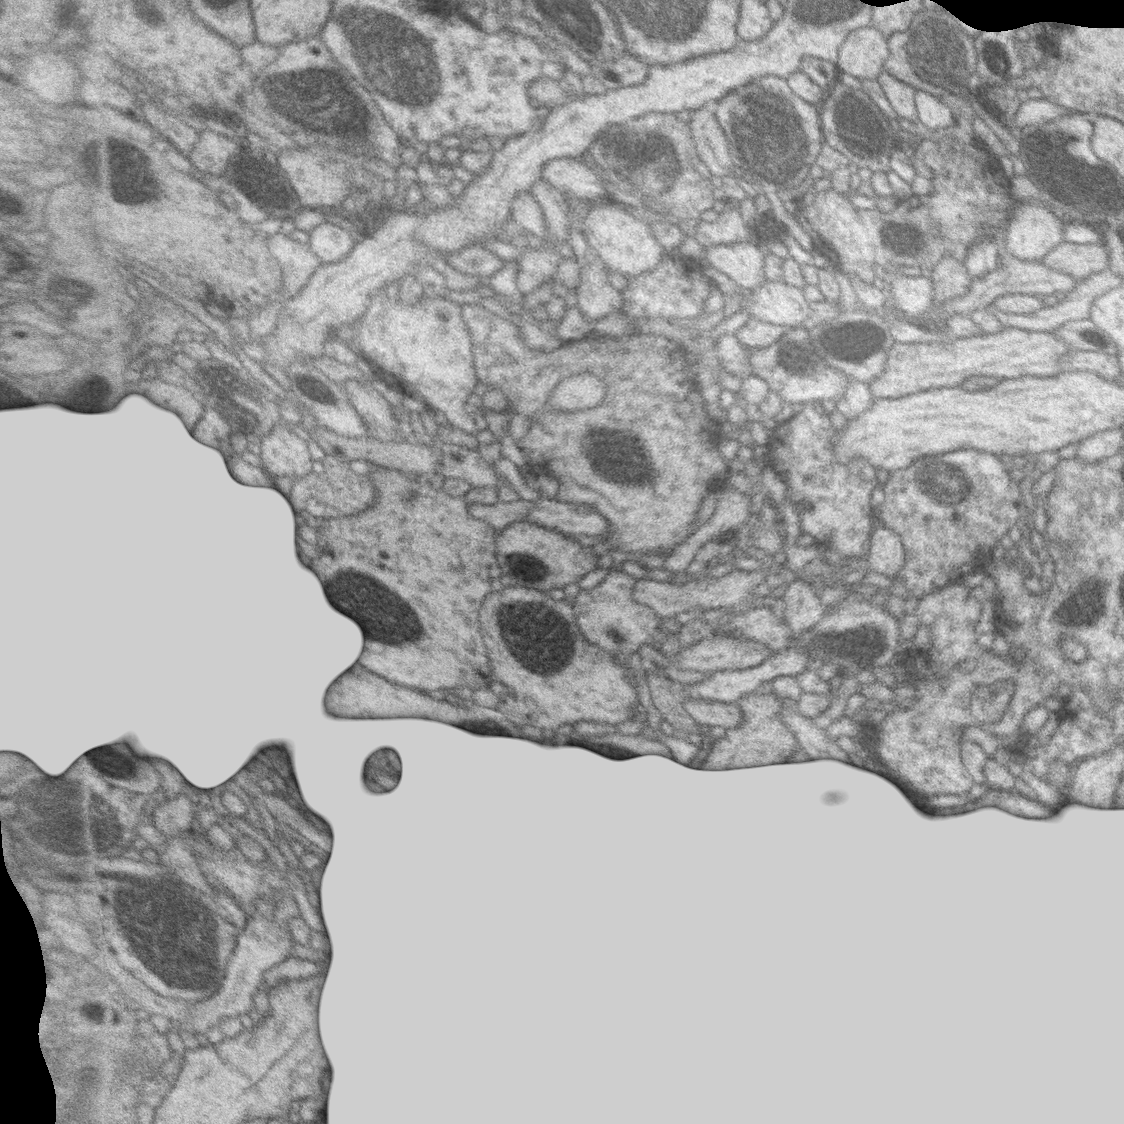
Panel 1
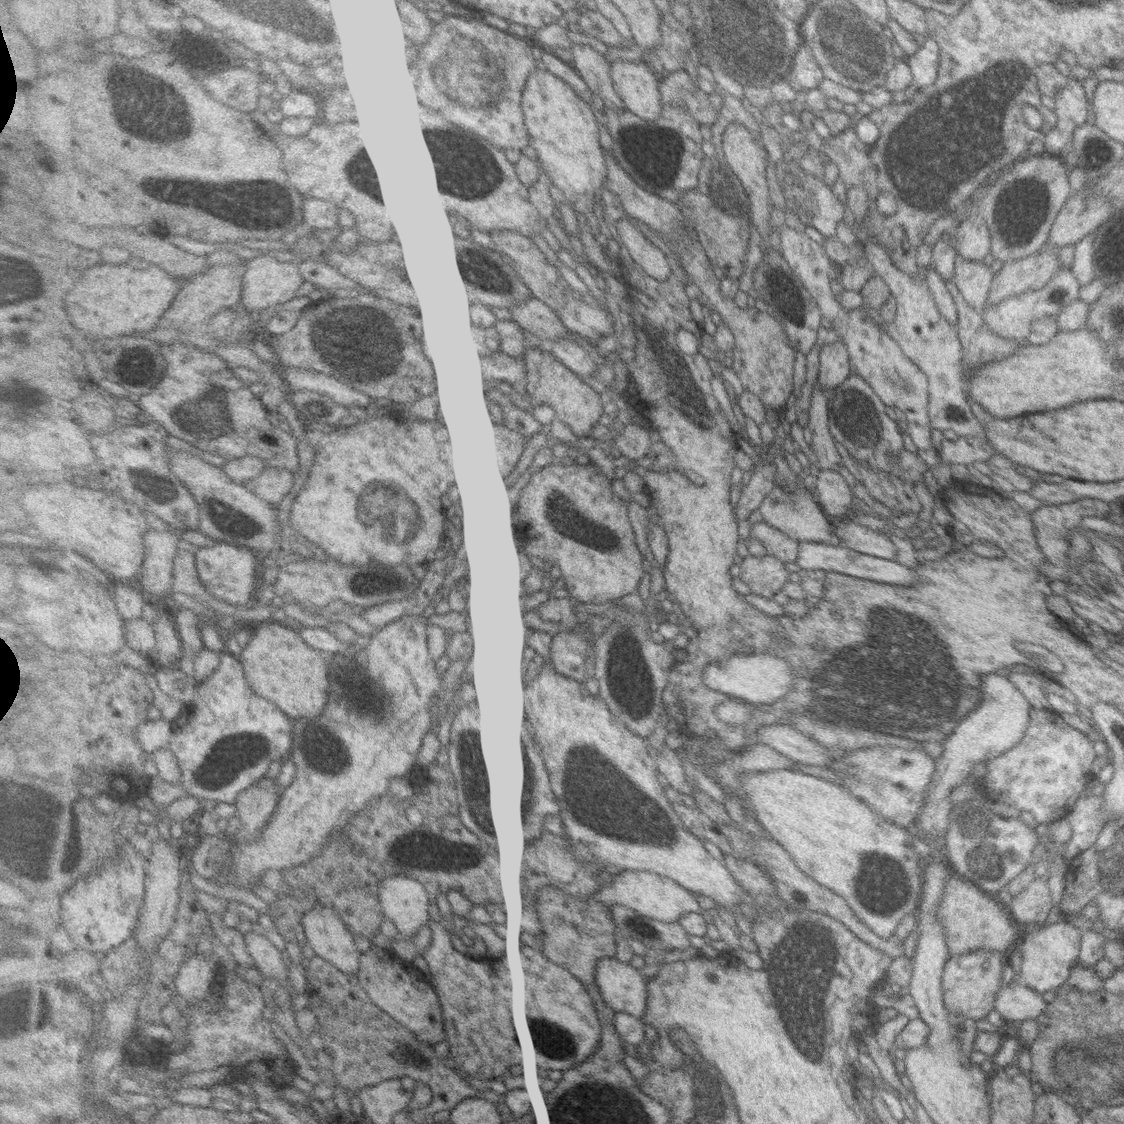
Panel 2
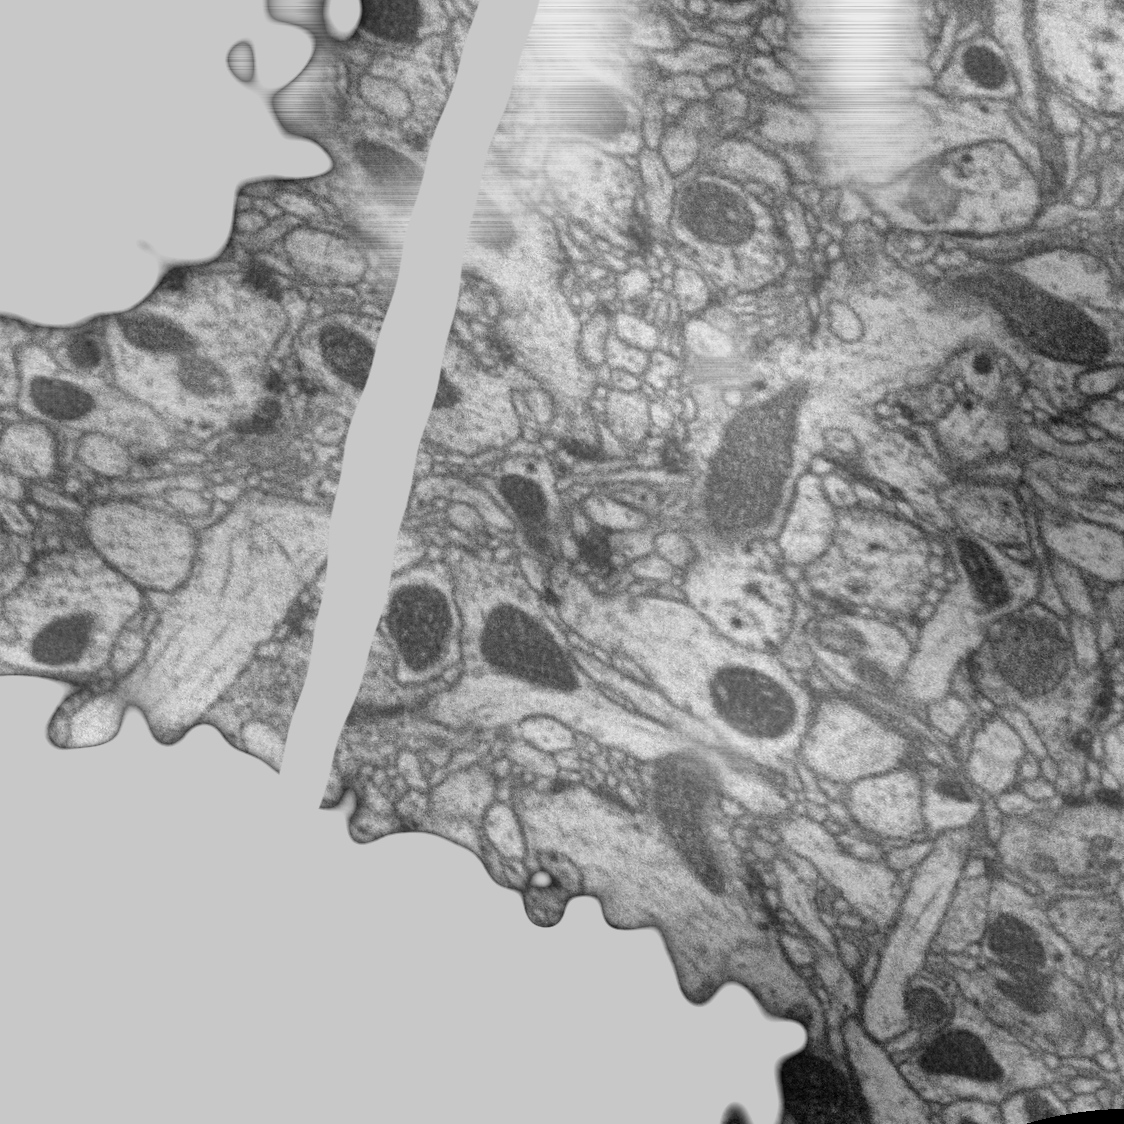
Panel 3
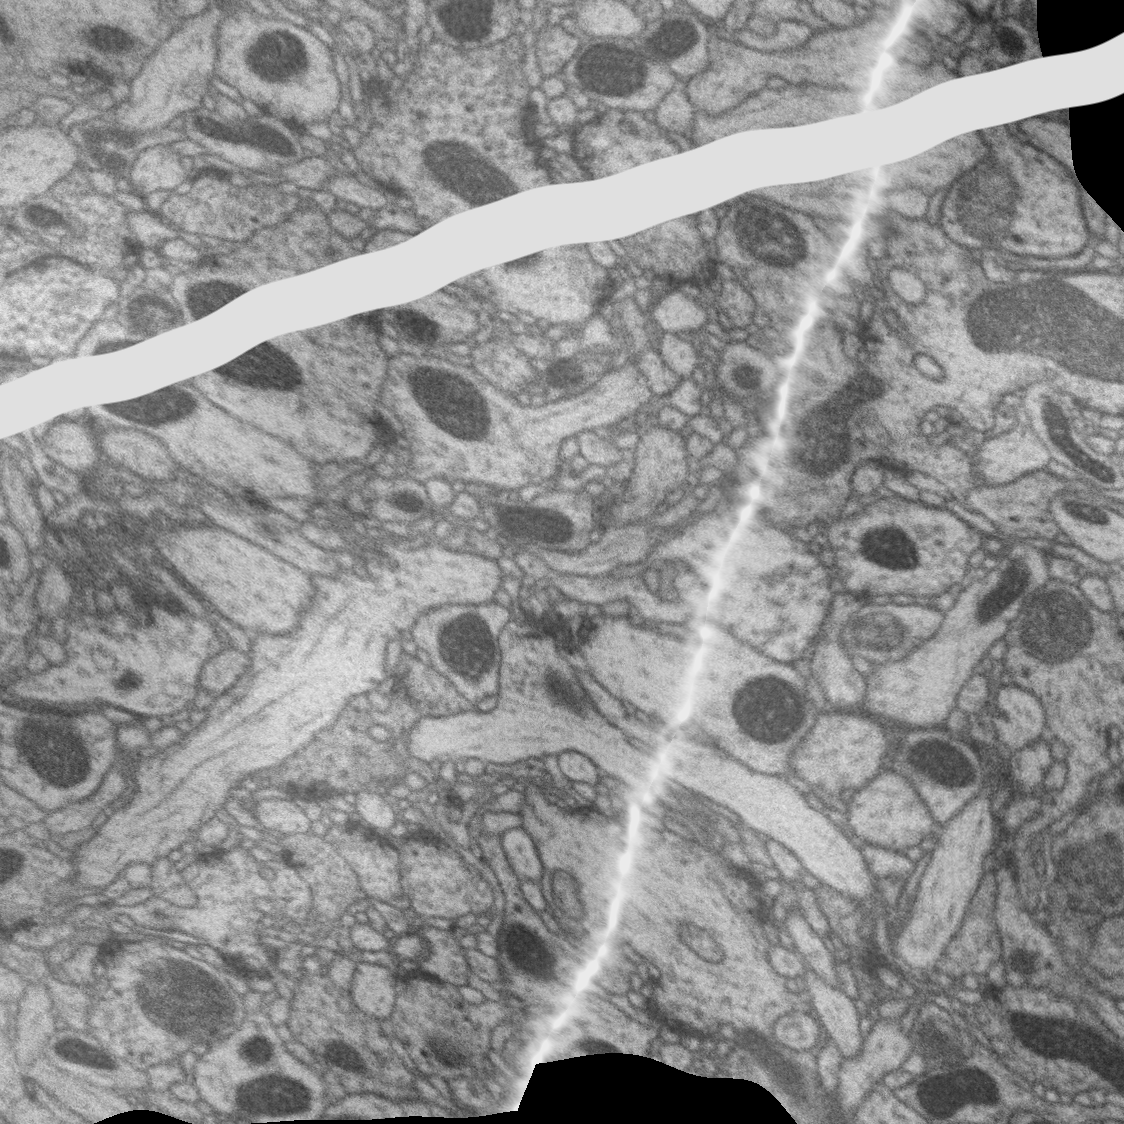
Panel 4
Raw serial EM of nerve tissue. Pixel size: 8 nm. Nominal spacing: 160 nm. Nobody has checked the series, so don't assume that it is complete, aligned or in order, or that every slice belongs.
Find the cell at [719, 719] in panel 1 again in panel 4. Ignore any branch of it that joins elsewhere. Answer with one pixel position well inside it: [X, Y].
[597, 452]

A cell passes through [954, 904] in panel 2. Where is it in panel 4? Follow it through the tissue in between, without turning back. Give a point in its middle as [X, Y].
[842, 752]

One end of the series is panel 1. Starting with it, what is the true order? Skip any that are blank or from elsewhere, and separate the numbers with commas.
1, 4, 3, 2

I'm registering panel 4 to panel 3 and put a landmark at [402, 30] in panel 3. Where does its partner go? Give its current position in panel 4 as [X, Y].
[480, 31]

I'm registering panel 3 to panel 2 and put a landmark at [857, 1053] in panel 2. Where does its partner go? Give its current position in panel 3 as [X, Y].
[766, 873]

